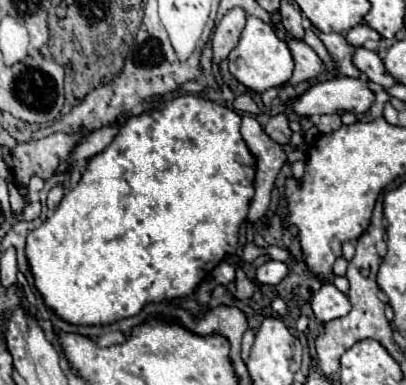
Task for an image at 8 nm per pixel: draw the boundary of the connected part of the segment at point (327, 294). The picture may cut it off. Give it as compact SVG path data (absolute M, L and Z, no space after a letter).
M322 284L314 296L314 300L310 302L316 318L320 322L328 322L340 316L346 316L350 312L350 300L346 294L342 294L334 284Z

